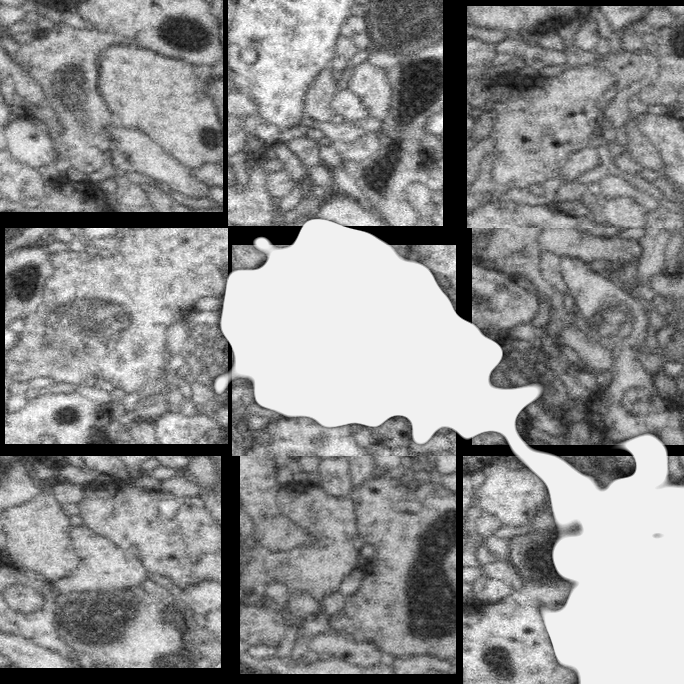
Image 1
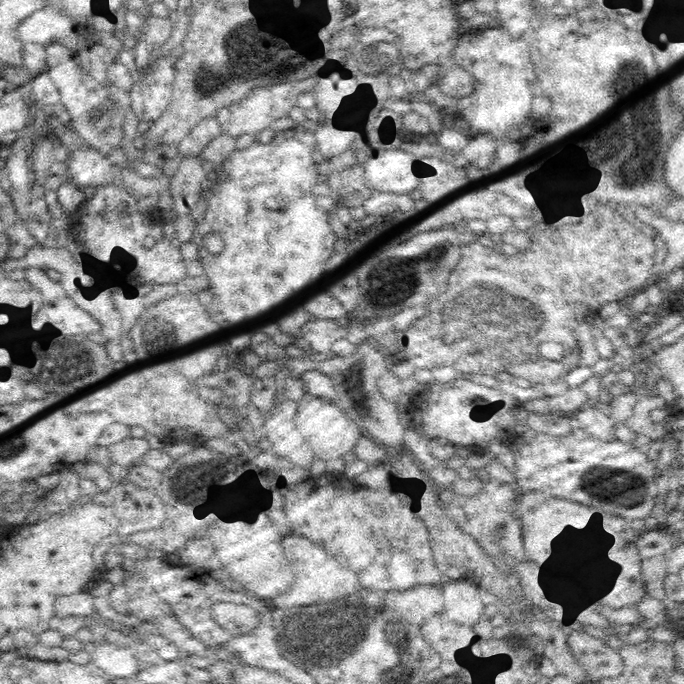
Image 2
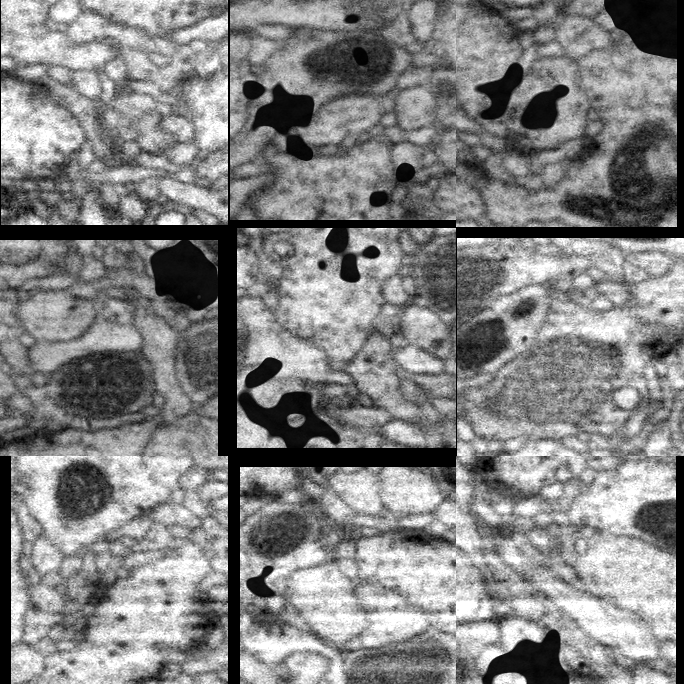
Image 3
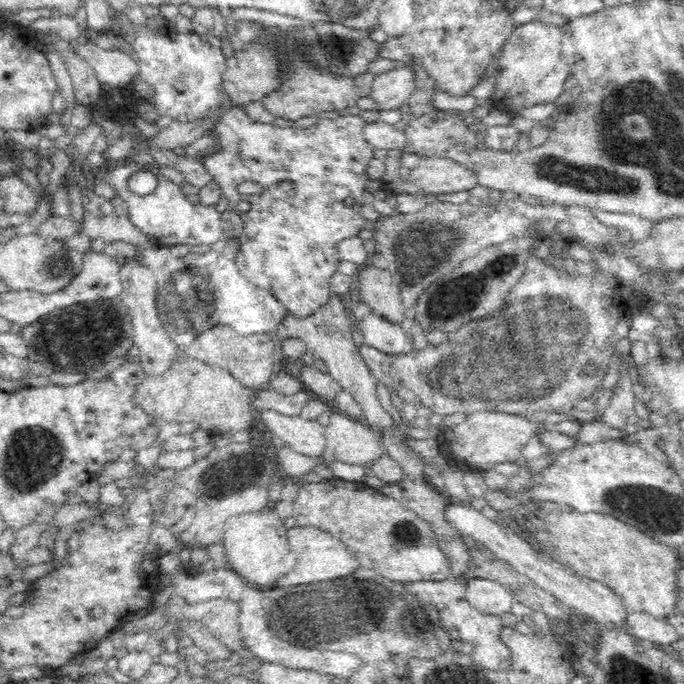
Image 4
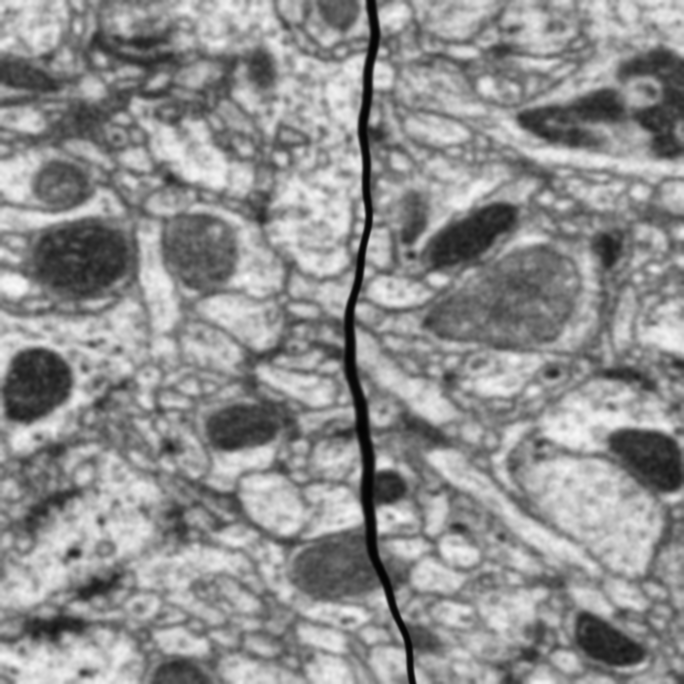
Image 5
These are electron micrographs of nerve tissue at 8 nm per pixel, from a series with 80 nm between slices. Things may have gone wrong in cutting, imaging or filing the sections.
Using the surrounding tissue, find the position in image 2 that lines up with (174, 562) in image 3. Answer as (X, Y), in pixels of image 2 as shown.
(84, 515)

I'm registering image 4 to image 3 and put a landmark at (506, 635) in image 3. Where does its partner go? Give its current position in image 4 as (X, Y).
(475, 595)

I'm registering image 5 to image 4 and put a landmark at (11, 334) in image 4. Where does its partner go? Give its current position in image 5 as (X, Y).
(15, 252)

